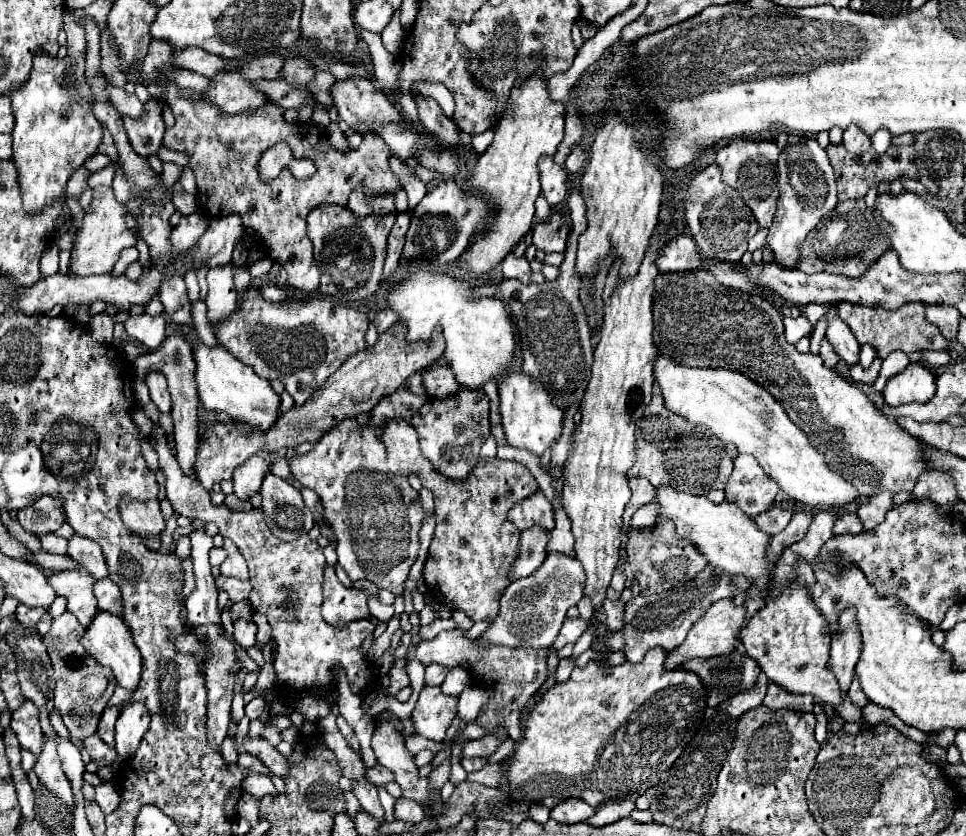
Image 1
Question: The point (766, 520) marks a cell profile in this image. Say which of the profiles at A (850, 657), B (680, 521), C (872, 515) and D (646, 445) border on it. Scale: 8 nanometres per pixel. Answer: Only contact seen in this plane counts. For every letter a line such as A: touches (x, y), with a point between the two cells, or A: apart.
A: apart
B: touches (758, 528)
C: apart
D: apart

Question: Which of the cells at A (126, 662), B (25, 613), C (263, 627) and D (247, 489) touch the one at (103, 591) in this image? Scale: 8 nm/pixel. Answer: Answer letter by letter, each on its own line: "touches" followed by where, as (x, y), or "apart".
A: touches (111, 613)
B: apart
C: apart
D: apart

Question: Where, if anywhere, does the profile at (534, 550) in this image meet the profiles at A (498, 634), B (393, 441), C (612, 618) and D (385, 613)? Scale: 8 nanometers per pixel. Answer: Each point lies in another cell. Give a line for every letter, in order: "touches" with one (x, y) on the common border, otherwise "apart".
A: touches (533, 571)
B: touches (514, 558)
C: apart
D: apart

